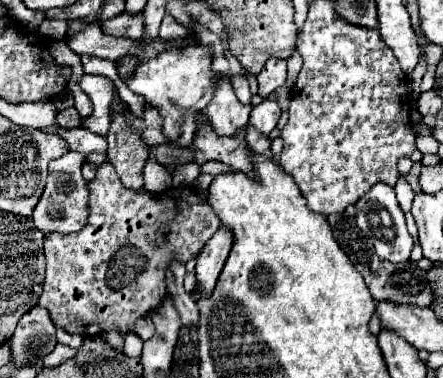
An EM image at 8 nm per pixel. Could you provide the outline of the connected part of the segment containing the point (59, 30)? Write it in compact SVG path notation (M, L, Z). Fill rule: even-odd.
M45 19L39 31L46 37L62 40L67 31L67 21L58 19Z

